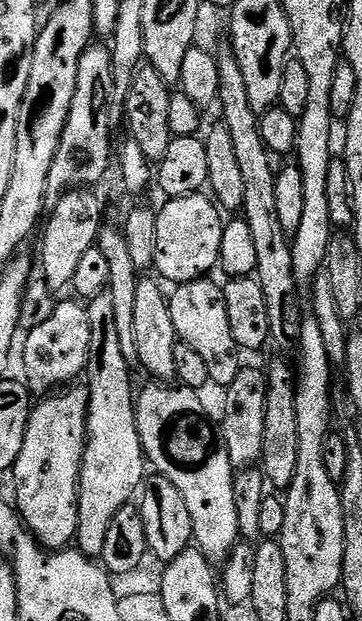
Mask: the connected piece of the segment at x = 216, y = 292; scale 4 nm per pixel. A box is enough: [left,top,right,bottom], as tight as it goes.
[169,277,241,389]

